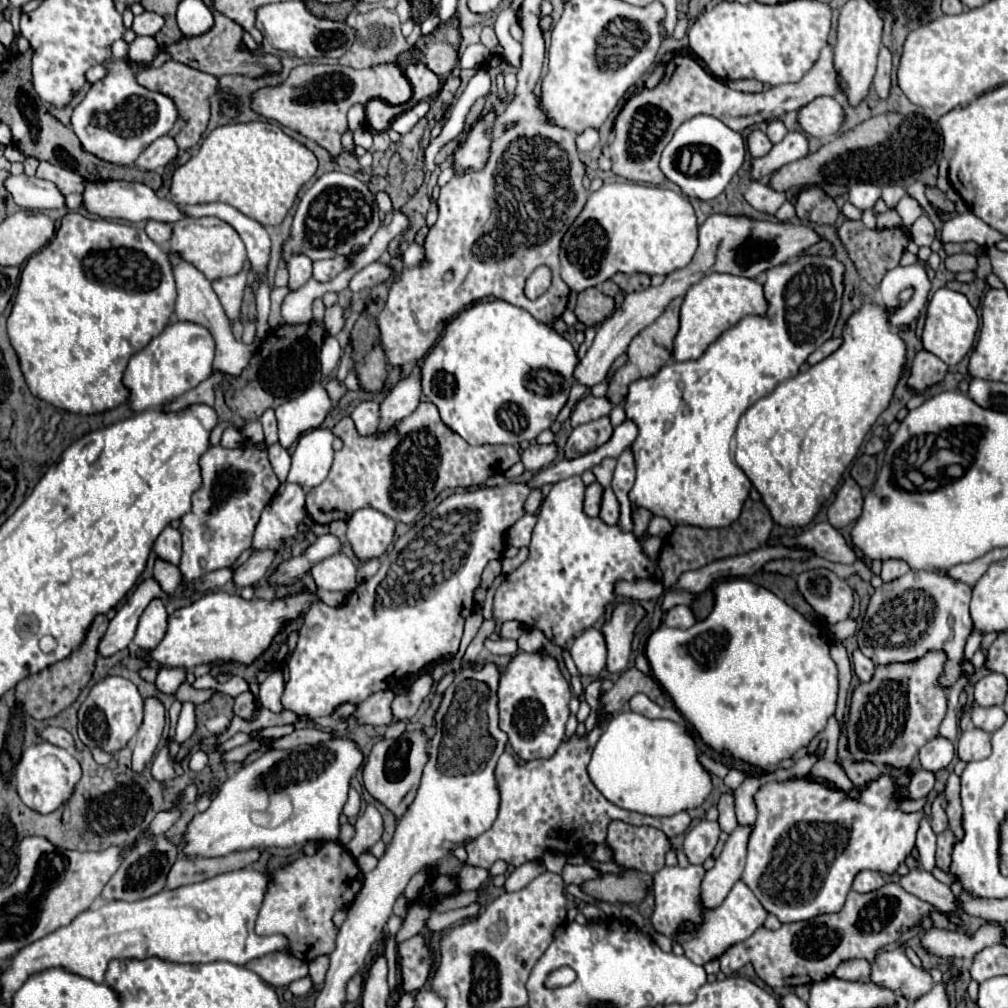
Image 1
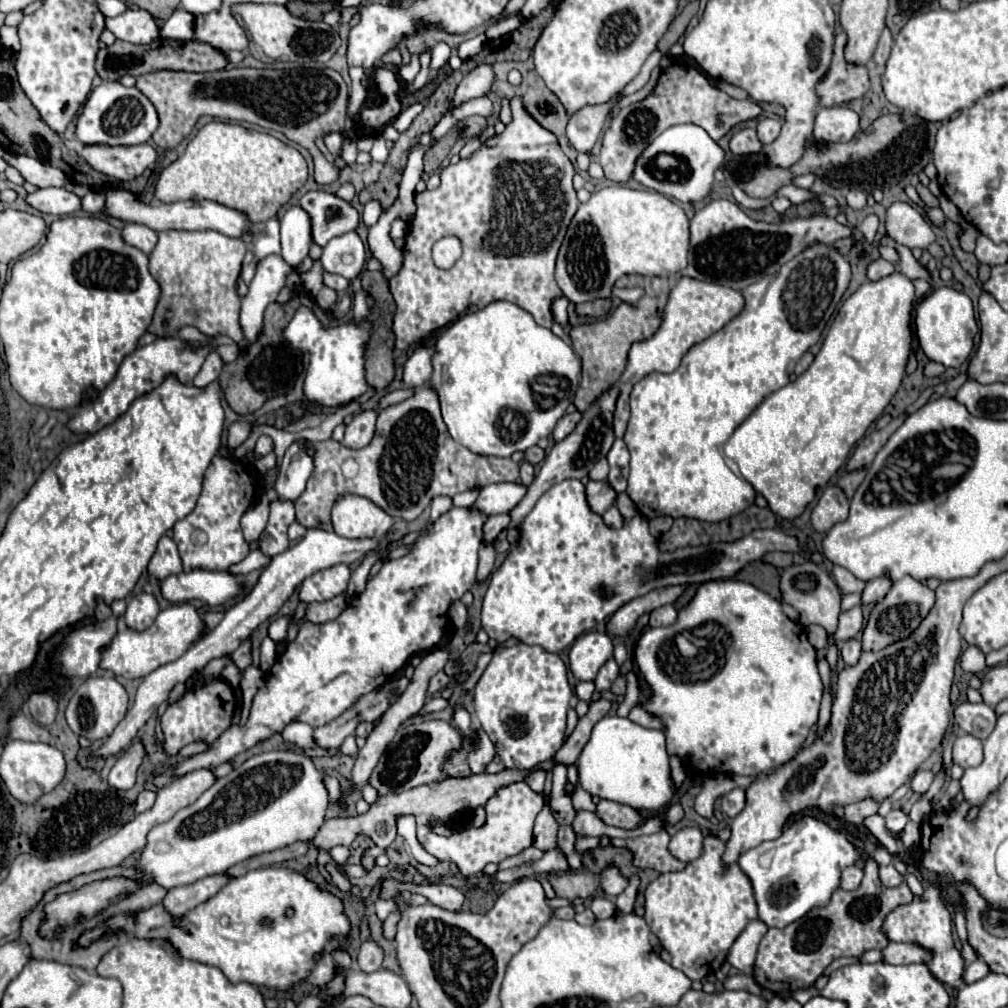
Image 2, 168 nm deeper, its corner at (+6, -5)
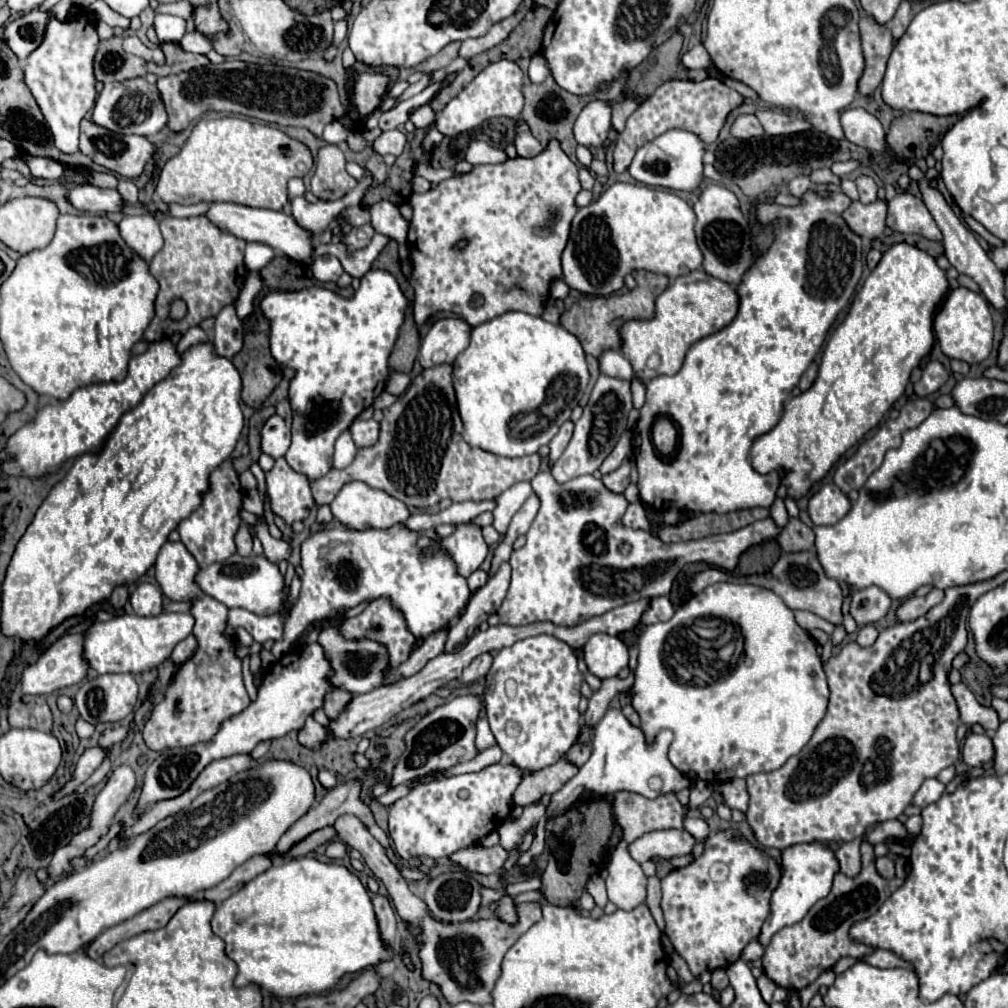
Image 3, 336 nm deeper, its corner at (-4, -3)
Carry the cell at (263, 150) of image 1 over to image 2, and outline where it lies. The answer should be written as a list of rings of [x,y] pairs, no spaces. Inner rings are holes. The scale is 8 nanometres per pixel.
[[[209,122],[203,128],[199,128],[199,132],[189,140],[185,154],[161,170],[155,186],[155,198],[165,204],[179,200],[203,200],[203,198],[215,200],[223,206],[245,212],[251,222],[267,222],[279,212],[279,208],[291,198],[291,194],[305,184],[305,180],[307,180],[307,162],[293,146],[283,144],[281,140],[265,132],[247,130],[237,124]]]

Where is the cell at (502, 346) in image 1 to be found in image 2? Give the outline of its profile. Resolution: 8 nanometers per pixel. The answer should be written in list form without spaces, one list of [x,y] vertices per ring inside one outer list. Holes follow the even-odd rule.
[[[491,302],[483,310],[455,320],[437,338],[435,352],[431,386],[439,394],[443,420],[455,442],[483,456],[513,456],[537,444],[539,438],[549,436],[573,402],[575,388],[579,386],[581,362],[571,346],[511,302]]]

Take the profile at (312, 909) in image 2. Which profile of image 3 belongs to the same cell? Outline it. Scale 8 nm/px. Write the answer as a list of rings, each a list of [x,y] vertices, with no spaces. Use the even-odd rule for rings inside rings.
[[[309,856],[285,860],[255,876],[237,894],[217,906],[211,928],[225,942],[225,954],[239,968],[235,986],[253,982],[279,998],[325,992],[333,988],[341,976],[371,968],[379,960],[393,956],[393,950],[385,948],[379,938],[371,898],[359,878],[345,866],[323,864]]]

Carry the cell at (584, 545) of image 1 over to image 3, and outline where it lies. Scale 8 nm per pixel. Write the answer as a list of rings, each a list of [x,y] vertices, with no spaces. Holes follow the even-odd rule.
[[[539,472],[531,480],[531,486],[541,498],[541,508],[527,532],[527,544],[513,550],[509,558],[511,584],[501,608],[487,620],[491,626],[525,626],[545,620],[555,626],[577,626],[627,602],[667,596],[685,564],[705,562],[713,568],[733,572],[747,548],[775,540],[781,532],[771,518],[765,518],[729,534],[663,544],[647,530],[625,528],[621,514],[627,500],[605,490],[603,482],[595,476],[569,480],[569,486],[577,486],[577,496],[557,496],[561,486],[553,482],[549,472]]]

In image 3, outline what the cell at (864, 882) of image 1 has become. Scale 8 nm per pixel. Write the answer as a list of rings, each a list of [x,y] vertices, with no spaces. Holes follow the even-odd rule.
[[[853,840],[853,842],[847,842],[843,844],[837,852],[835,852],[837,860],[839,860],[839,866],[841,866],[841,872],[845,876],[859,876],[861,872],[861,856],[859,856],[859,840]]]

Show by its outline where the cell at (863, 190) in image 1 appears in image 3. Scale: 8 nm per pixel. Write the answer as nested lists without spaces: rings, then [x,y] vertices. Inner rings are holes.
[[[861,176],[861,178],[855,180],[855,184],[857,184],[859,196],[861,196],[859,200],[861,200],[863,204],[869,204],[869,202],[875,202],[875,200],[877,200],[877,184],[873,182],[873,178]]]

